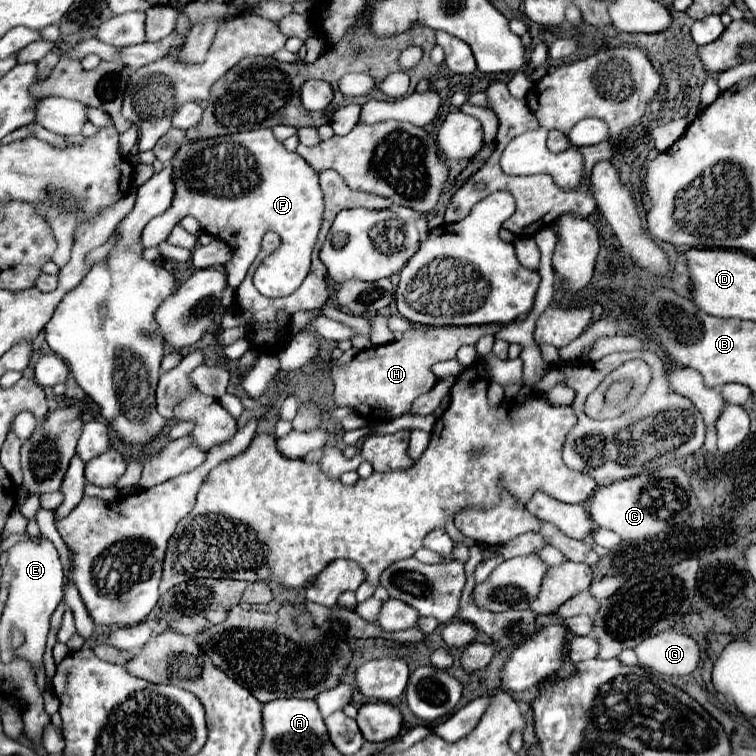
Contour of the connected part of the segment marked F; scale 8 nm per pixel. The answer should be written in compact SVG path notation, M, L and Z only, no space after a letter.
M260 128L198 142L186 140L172 158L172 166L176 184L174 202L142 230L140 244L144 248L158 246L174 224L184 216L194 216L204 232L238 250L238 260L226 262L228 284L236 288L258 256L266 232L258 235L267 228L282 238L282 248L256 268L254 286L268 298L288 296L298 290L310 271L312 248L322 226L324 200L318 174L296 152L288 152L270 128Z

